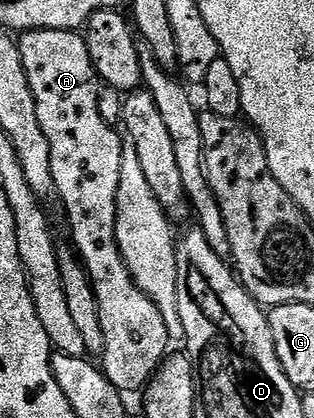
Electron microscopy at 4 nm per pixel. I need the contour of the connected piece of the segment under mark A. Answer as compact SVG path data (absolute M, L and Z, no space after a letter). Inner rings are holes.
M29 29L27 33L21 34L17 38L17 48L20 53L20 59L23 63L23 73L26 76L28 87L32 93L32 99L36 105L36 119L40 125L40 131L43 132L44 139L50 145L50 163L52 169L52 179L56 183L56 191L60 191L60 199L66 208L65 224L70 224L70 237L72 248L78 255L78 260L86 269L86 275L90 279L90 286L94 292L96 307L100 321L100 328L103 332L104 345L100 354L100 368L106 374L106 378L110 380L115 387L123 394L129 395L137 391L142 391L150 381L150 377L157 371L158 365L164 356L168 353L166 344L172 341L168 327L164 327L164 315L160 315L160 311L156 311L156 305L138 287L134 285L128 267L124 263L124 259L118 254L118 244L116 243L116 211L118 210L118 187L120 185L120 159L122 158L122 150L124 148L123 138L120 136L117 128L110 129L111 122L102 116L98 108L98 96L100 92L100 82L97 73L94 72L94 64L88 55L88 47L86 46L85 36L81 32L65 29L64 31L52 31L51 29Z

